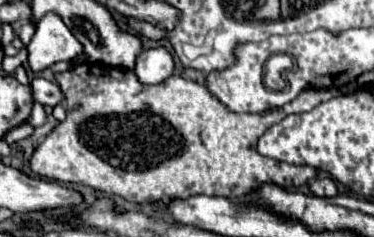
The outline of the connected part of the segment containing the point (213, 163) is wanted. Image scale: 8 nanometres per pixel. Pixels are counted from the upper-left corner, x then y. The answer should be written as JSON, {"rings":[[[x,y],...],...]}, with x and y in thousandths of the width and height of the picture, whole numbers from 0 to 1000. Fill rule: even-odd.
{"rings":[[[211,266],[174,308],[147,308],[147,342],[174,401],[174,511],[152,519],[131,578],[88,637],[83,722],[163,772],[217,772],[275,814],[318,823],[350,857],[452,848],[463,831],[500,840],[511,823],[580,823],[607,840],[650,840],[666,806],[703,772],[762,781],[746,688],[687,646],[687,586],[757,494],[821,473],[890,409],[882,376],[807,384],[781,430],[709,477],[618,477],[591,443],[548,359],[457,316],[447,350],[382,359],[356,300],[297,291],[254,266]]]}

